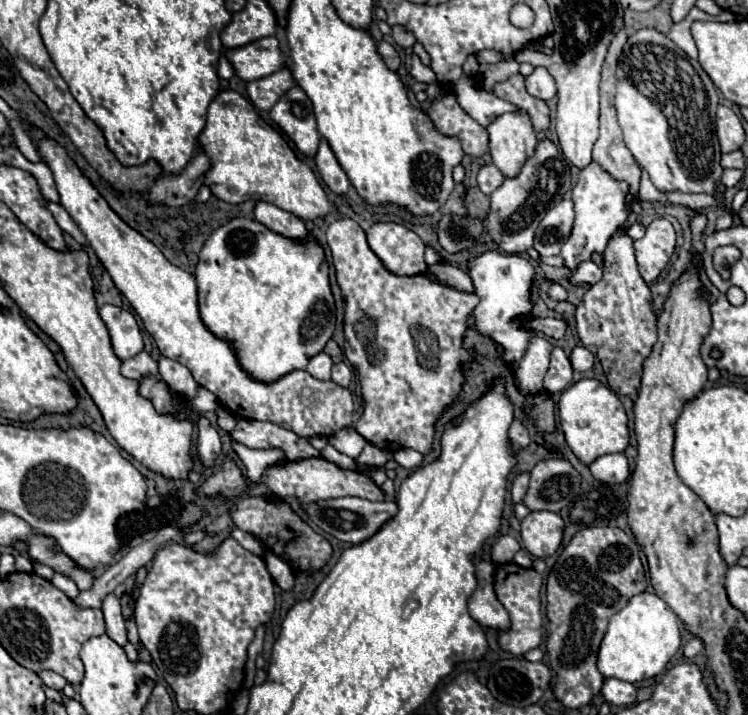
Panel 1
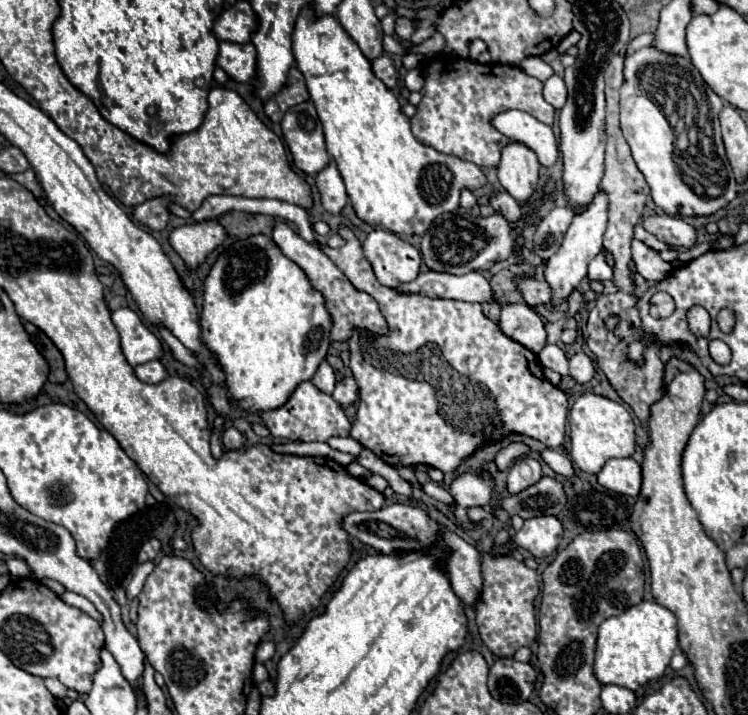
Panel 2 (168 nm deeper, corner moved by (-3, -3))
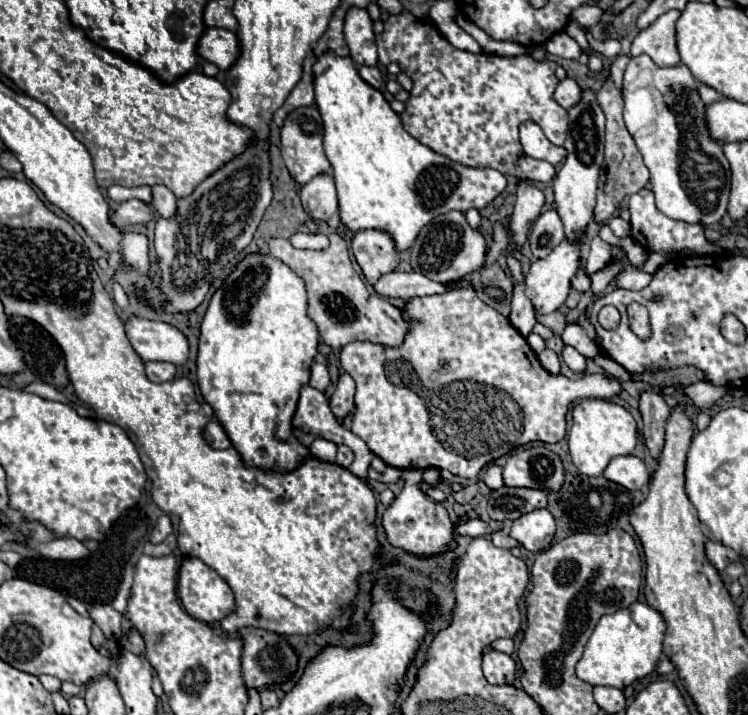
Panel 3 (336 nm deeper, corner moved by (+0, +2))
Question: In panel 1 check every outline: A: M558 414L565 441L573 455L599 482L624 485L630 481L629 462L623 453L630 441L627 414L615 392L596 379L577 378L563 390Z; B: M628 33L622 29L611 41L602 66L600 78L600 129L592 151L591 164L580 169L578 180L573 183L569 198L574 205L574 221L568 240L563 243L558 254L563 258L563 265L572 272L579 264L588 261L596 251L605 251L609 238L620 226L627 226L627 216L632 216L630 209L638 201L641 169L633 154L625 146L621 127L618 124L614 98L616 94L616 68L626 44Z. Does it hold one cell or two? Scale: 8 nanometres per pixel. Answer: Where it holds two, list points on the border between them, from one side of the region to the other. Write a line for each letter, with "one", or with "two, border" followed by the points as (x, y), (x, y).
A: two, border (622, 453), (604, 453), (585, 466)
B: two, border (591, 161), (596, 162), (610, 175), (622, 180), (627, 185), (624, 200), (629, 210)

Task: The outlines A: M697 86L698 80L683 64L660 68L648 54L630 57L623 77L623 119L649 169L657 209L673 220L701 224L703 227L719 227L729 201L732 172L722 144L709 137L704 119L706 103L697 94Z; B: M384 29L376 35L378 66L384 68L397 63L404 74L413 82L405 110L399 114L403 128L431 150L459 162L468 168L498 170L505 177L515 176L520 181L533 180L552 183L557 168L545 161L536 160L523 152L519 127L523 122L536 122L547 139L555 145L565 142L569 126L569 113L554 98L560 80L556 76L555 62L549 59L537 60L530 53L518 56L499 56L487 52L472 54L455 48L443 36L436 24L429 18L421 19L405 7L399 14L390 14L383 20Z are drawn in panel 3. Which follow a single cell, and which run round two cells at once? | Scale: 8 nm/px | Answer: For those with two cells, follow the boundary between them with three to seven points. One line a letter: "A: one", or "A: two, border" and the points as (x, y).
A: one
B: one

